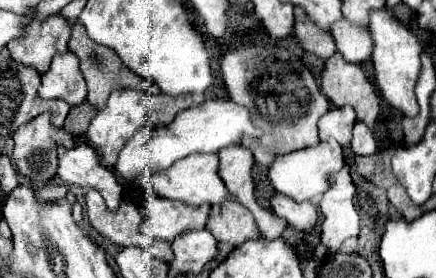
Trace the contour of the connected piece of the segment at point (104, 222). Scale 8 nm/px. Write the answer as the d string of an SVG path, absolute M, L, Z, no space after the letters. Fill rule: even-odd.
M90 190L86 194L86 208L90 224L108 240L112 240L118 246L130 246L138 244L138 238L146 238L140 234L142 230L142 214L132 204L122 200L118 210L110 212L100 196L98 190Z

